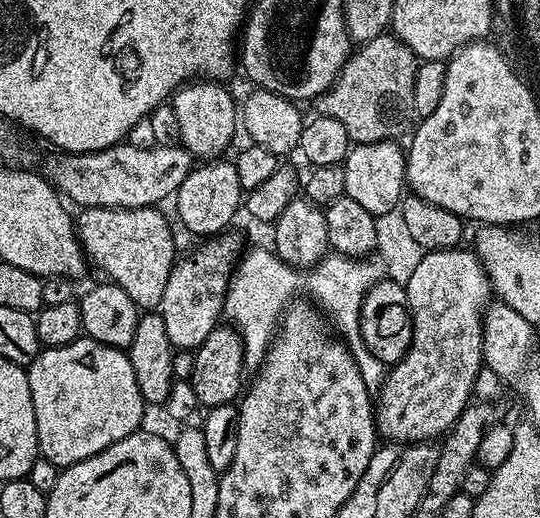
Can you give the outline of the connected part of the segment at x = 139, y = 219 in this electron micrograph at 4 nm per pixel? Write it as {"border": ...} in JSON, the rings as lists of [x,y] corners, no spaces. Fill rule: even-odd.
{"border":[[[157,207],[152,208],[84,208],[77,213],[76,231],[78,240],[82,243],[82,251],[86,253],[91,261],[94,260],[98,264],[102,264],[102,268],[107,272],[109,279],[113,283],[118,284],[124,290],[128,290],[128,298],[132,298],[132,302],[136,302],[139,309],[154,310],[157,309],[160,298],[164,298],[164,286],[168,286],[168,274],[172,274],[176,263],[176,255],[174,256],[174,232],[170,229],[170,224],[166,221],[166,216]]]}

